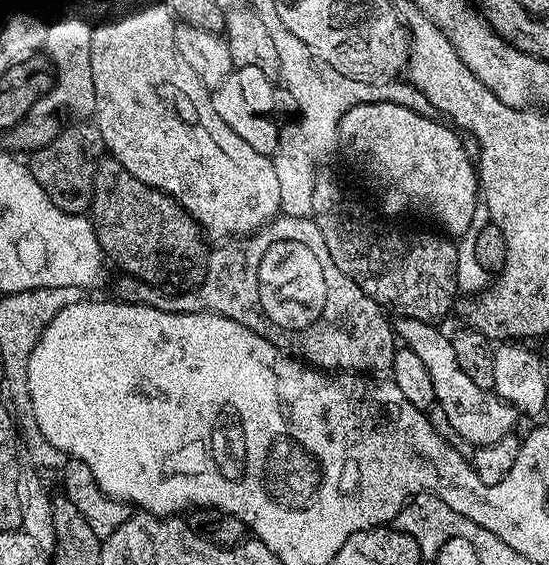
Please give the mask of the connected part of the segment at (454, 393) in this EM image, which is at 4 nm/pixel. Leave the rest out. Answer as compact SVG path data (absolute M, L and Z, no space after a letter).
M404 317L397 322L396 333L401 344L416 355L420 355L424 367L428 367L428 375L432 375L435 402L440 407L444 407L455 434L458 437L462 436L470 447L496 443L500 439L511 436L515 432L514 424L520 420L518 410L506 404L497 393L476 387L476 383L472 383L468 375L464 375L456 359L453 340L449 336L446 338L438 328L437 324L429 321Z

